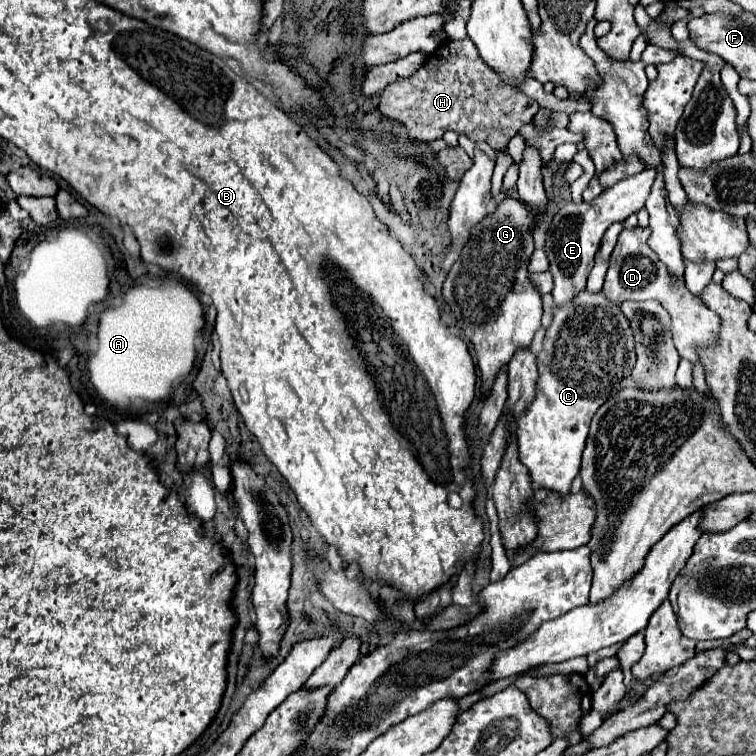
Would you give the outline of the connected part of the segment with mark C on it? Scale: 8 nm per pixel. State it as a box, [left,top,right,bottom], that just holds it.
[518,290,634,496]

